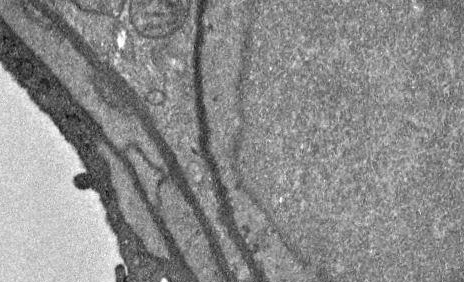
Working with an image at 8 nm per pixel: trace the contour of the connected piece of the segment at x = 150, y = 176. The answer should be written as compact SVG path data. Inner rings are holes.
M129 146L124 151L130 160L149 201L159 208L159 186L166 179L164 172L153 166L136 146Z

